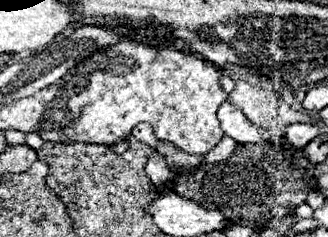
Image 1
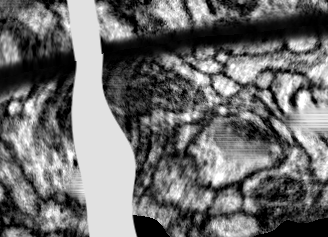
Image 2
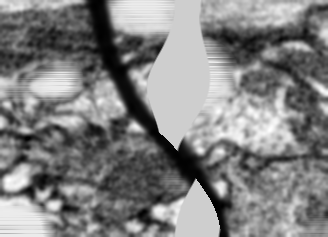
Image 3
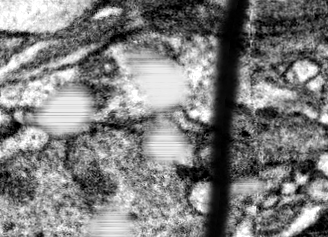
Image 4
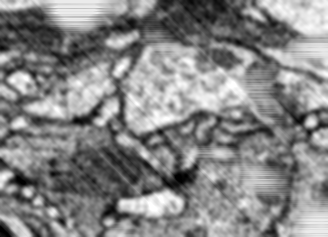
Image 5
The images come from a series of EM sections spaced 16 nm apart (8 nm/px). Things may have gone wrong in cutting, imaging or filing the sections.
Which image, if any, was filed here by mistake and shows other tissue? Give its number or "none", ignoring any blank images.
2

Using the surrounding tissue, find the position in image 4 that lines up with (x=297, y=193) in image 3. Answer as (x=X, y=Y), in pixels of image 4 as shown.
(x=107, y=160)

